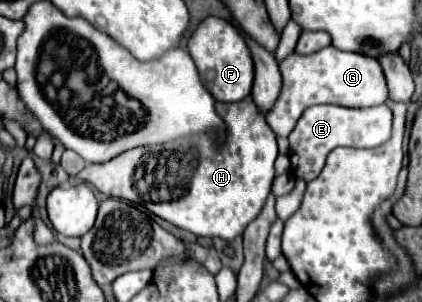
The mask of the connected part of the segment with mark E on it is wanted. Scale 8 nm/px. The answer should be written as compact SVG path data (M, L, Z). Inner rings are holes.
M311 106L303 112L297 126L289 134L291 150L291 172L295 178L305 178L305 182L317 178L325 166L327 154L337 146L353 148L377 148L391 138L393 112L389 106L373 108L345 108L345 106Z

